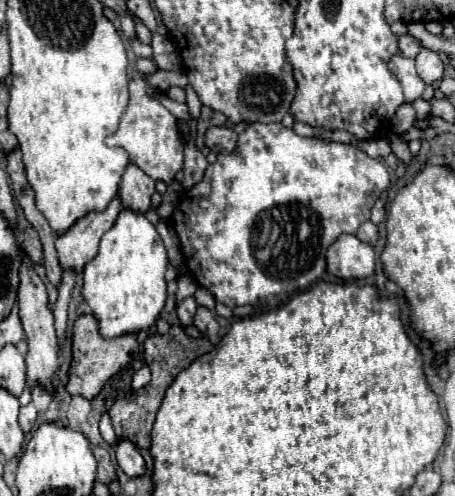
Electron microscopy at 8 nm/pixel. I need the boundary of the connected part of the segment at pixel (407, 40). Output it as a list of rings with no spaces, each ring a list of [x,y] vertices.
[[[410,35],[398,37],[398,53],[402,57],[416,57],[420,49],[422,49],[422,45],[414,37],[410,37]]]

